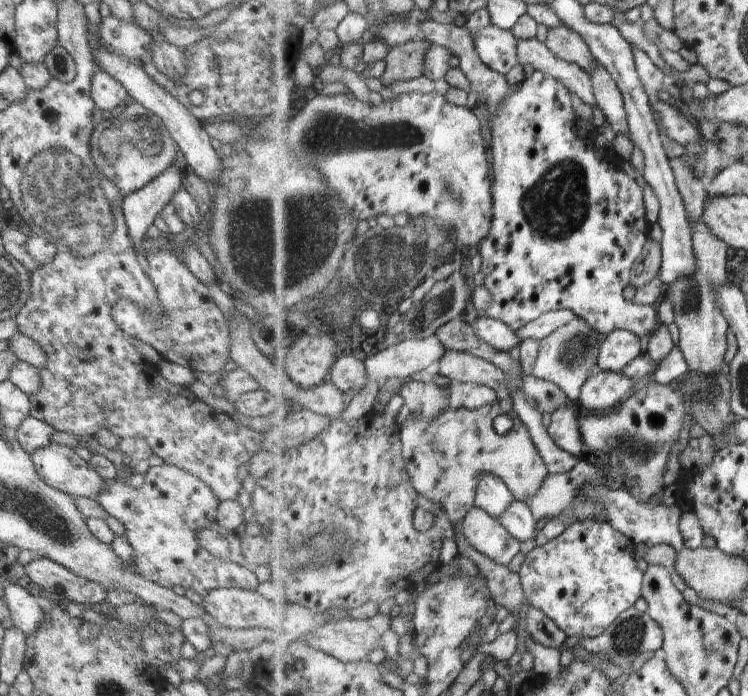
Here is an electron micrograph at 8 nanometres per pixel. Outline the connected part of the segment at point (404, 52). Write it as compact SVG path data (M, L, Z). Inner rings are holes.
M410 41L404 46L394 47L387 56L387 71L382 78L384 85L396 80L414 80L424 76L424 58L428 54L430 42Z

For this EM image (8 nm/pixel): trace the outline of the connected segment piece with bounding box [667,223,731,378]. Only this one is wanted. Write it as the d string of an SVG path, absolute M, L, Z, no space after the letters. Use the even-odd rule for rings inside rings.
M694 223L693 239L699 260L696 274L678 279L668 288L677 312L677 326L680 330L679 348L682 350L690 370L703 375L718 375L722 378L724 358L728 352L728 330L731 326L723 310L717 303L717 288L728 283L729 244L717 237L711 227L704 223Z

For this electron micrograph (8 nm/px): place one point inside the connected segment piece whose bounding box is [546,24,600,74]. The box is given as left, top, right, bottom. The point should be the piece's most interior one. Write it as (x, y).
(565, 42)

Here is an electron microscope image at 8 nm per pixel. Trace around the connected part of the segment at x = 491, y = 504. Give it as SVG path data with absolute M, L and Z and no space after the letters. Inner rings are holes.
M484 473L479 478L476 506L487 510L493 517L501 518L503 512L517 499L506 481L498 475Z

